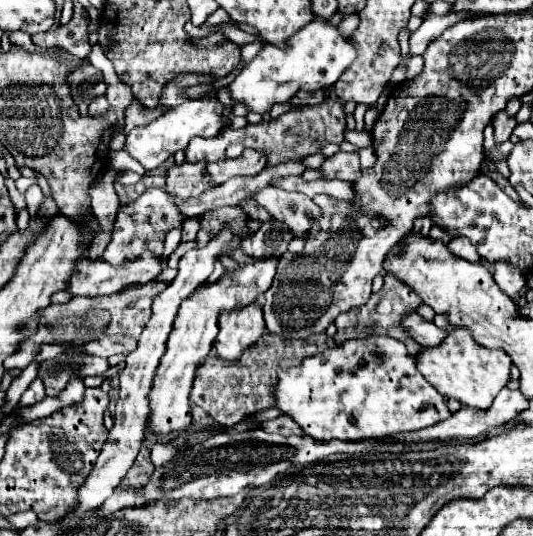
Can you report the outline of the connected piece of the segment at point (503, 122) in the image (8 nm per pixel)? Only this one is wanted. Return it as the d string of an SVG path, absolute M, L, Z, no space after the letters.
M499 111L495 117L493 117L493 129L495 129L495 141L497 143L503 143L503 141L507 141L509 139L509 135L511 135L511 131L513 131L513 127L515 125L509 125L509 123L513 123L513 121L517 121L513 115L509 115L509 113L505 113L505 111Z

